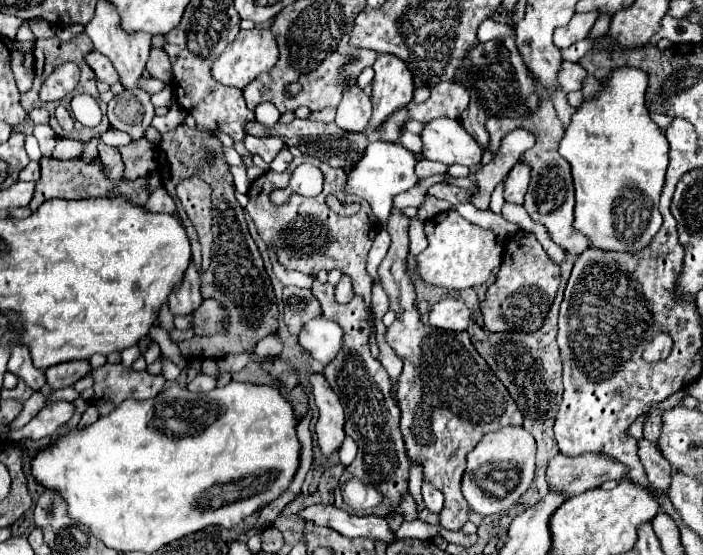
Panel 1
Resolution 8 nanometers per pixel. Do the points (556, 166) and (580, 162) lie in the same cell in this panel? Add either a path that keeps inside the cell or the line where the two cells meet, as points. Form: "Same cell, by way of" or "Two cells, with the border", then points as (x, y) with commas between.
Two cells, with the border (566, 128), (564, 137), (559, 145), (559, 153), (570, 164), (573, 176), (574, 198), (576, 201), (573, 229), (587, 237), (590, 242)

